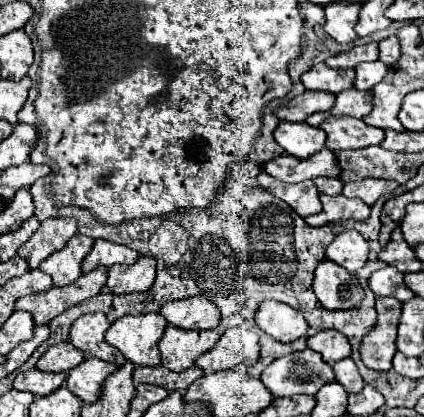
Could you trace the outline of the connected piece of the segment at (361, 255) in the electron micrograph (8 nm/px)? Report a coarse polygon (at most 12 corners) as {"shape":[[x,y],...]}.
{"shape":[[344,231],[326,259],[356,273],[368,261],[368,243]]}

